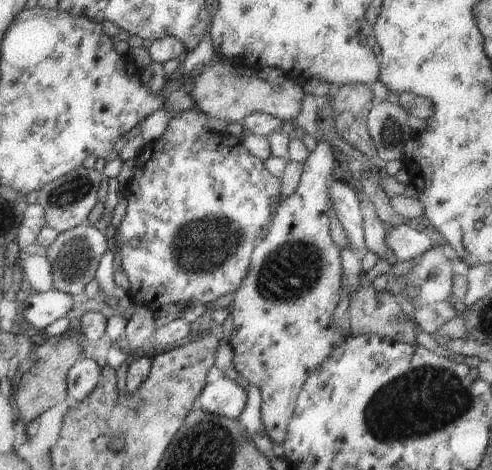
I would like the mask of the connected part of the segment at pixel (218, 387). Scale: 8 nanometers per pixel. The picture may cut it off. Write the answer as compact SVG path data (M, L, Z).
M224 377L216 382L210 382L207 388L203 389L198 408L214 415L238 420L246 403L245 383Z

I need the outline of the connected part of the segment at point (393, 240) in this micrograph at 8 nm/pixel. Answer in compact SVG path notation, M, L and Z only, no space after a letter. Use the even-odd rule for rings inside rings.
M403 222L398 227L388 227L386 244L398 260L418 259L418 256L434 249L436 244L422 230L412 230Z

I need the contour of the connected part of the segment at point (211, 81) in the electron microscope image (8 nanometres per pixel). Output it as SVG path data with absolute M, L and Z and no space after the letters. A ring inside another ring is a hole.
M216 60L208 66L199 66L190 76L186 76L189 94L197 108L206 116L241 122L247 115L255 111L270 114L281 122L294 121L301 111L305 100L305 91L298 82L287 79L280 85L270 85L262 80L250 67L239 69L229 60Z

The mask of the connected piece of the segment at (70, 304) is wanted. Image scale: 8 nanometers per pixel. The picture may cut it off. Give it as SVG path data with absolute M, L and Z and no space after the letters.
M53 290L46 293L30 295L20 304L20 315L36 329L45 330L56 320L70 316L78 299L72 294Z

